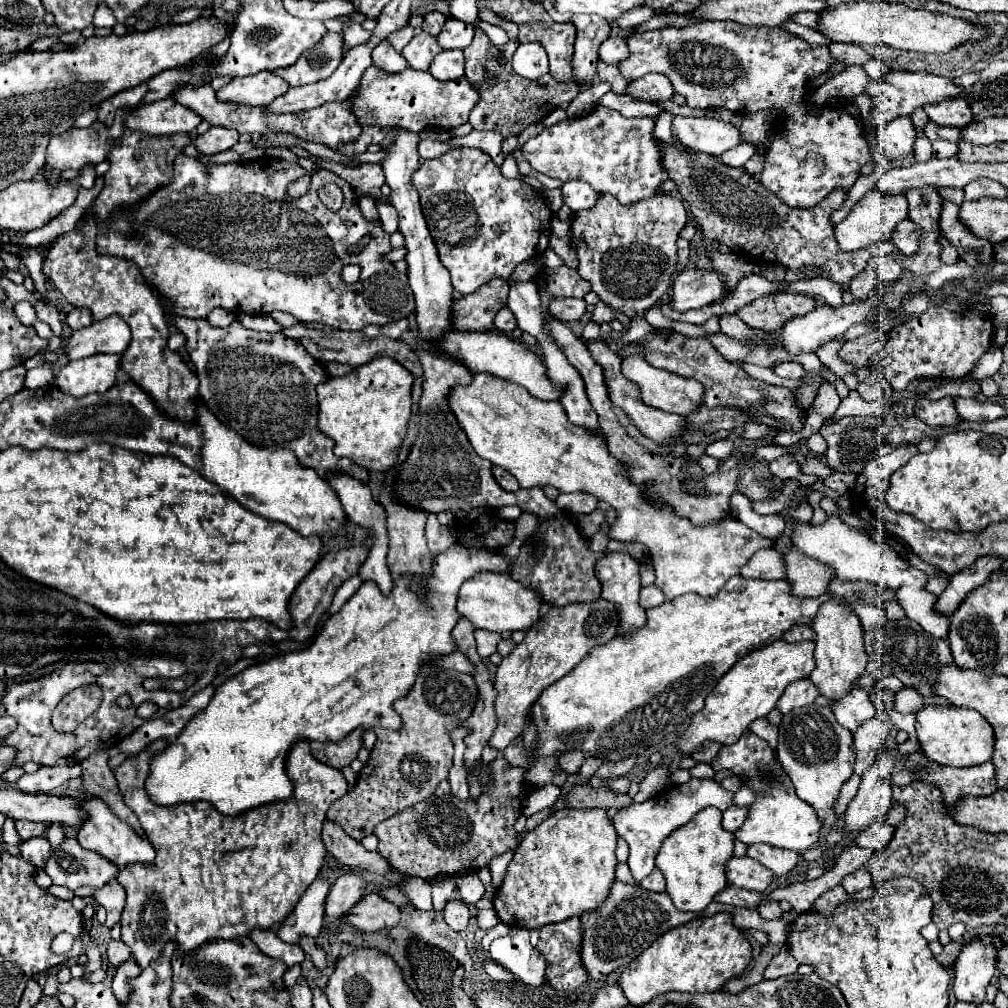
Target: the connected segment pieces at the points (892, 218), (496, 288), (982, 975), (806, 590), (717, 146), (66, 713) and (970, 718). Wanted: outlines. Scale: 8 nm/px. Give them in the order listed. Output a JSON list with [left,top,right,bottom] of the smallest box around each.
[[835,191,907,251],[451,279,507,331],[953,937,995,1005],[785,549,835,597],[673,117,741,155],[53,685,103,731],[917,705,995,767]]

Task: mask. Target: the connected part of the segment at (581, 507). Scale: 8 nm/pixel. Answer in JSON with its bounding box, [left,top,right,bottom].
[555,493,599,515]

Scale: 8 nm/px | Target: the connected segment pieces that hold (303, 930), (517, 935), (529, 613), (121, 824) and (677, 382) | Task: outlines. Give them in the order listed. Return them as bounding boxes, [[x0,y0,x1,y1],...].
[[277,877,329,945],[489,929,547,987],[457,573,541,631],[77,797,155,869],[623,357,703,417]]

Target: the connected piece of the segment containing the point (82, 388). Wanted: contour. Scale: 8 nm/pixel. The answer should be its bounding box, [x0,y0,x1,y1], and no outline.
[55,355,121,397]

